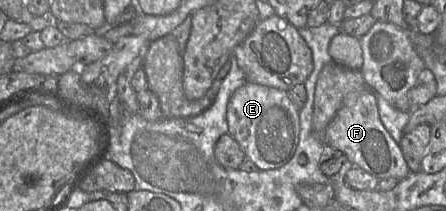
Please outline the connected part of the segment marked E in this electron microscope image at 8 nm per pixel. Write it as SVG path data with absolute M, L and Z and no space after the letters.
M247 81L231 96L226 119L228 133L260 170L280 168L294 156L300 135L300 117L299 109L286 91Z

